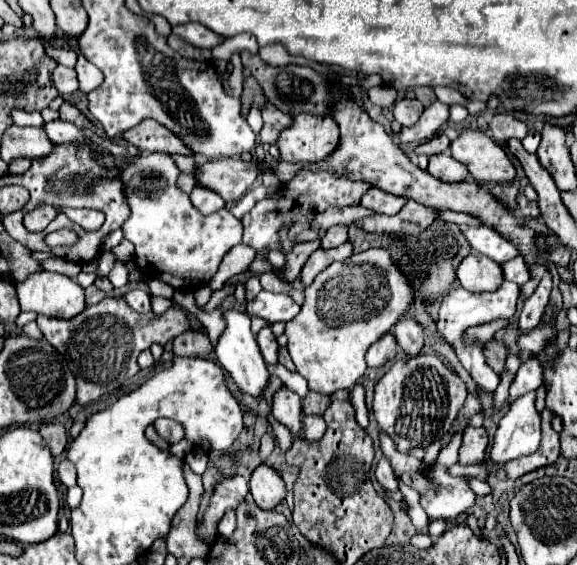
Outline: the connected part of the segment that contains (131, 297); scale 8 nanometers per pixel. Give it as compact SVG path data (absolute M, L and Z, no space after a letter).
M131 289L131 291L127 291L123 295L123 299L137 313L149 313L151 311L151 303L149 303L151 295L147 291L143 291L143 289Z

